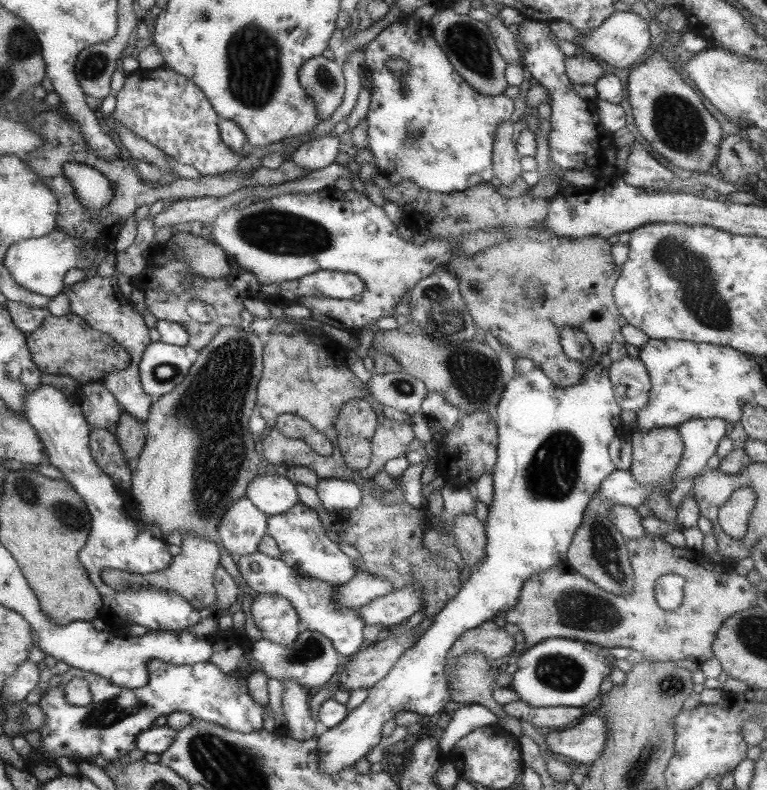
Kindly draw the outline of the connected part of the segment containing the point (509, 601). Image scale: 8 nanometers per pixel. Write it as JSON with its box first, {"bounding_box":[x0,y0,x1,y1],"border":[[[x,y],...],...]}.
{"bounding_box":[316,357,621,774],"border":[[[516,357],[514,375],[506,379],[496,404],[496,463],[493,470],[493,502],[488,507],[485,520],[485,553],[481,563],[470,570],[470,575],[459,588],[457,595],[434,615],[433,623],[418,637],[418,641],[401,655],[391,671],[368,688],[365,700],[346,714],[337,726],[325,729],[316,738],[318,769],[323,774],[335,774],[359,762],[379,744],[382,724],[401,711],[431,716],[440,712],[450,700],[443,668],[453,641],[467,629],[480,626],[494,616],[503,614],[517,604],[518,592],[527,579],[565,563],[566,553],[575,530],[581,525],[583,513],[600,482],[615,470],[607,455],[609,442],[619,434],[621,419],[608,369],[594,364],[584,374],[582,381],[561,388],[545,376],[539,367],[527,358]]]}

